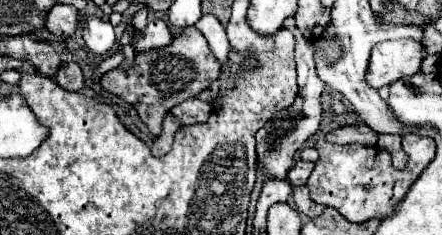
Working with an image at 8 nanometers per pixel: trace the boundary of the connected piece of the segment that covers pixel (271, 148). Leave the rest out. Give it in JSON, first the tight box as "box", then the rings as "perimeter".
{"box":[257,17,325,179],"perimeter":[[[293,17],[289,21],[285,21],[285,27],[295,35],[295,41],[297,41],[295,61],[297,61],[297,75],[299,75],[299,95],[289,109],[279,111],[273,119],[269,119],[257,131],[257,165],[265,169],[263,177],[267,177],[267,179],[285,179],[287,177],[287,171],[293,165],[295,151],[299,151],[299,147],[319,129],[319,121],[321,121],[321,113],[323,113],[319,99],[325,89],[325,83],[319,79],[317,71],[315,71],[313,47],[297,33]]]}

